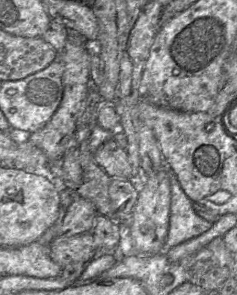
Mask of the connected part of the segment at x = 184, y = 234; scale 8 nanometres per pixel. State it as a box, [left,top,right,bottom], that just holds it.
[163,172,213,256]

